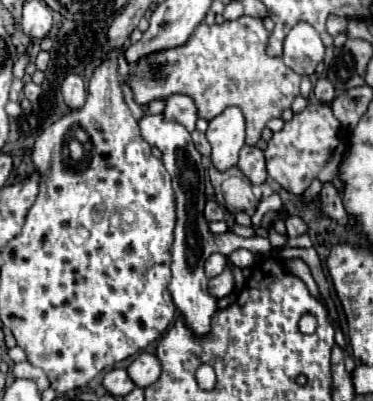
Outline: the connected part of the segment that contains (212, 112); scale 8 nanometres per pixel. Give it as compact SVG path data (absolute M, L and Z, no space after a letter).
M241 16L231 22L219 24L199 24L191 38L177 48L171 50L161 50L149 56L139 58L135 66L131 66L131 72L127 76L127 84L133 90L133 100L139 106L147 106L153 100L167 100L171 94L187 94L193 98L197 116L211 120L211 116L217 116L223 112L227 106L237 106L243 110L245 122L247 122L247 144L255 146L257 140L261 138L261 132L265 124L271 118L281 118L281 112L291 108L291 102L295 96L299 96L299 84L301 76L295 74L289 66L285 66L283 58L271 58L265 54L265 46L269 40L269 32L263 26L261 18L251 18L251 16Z

